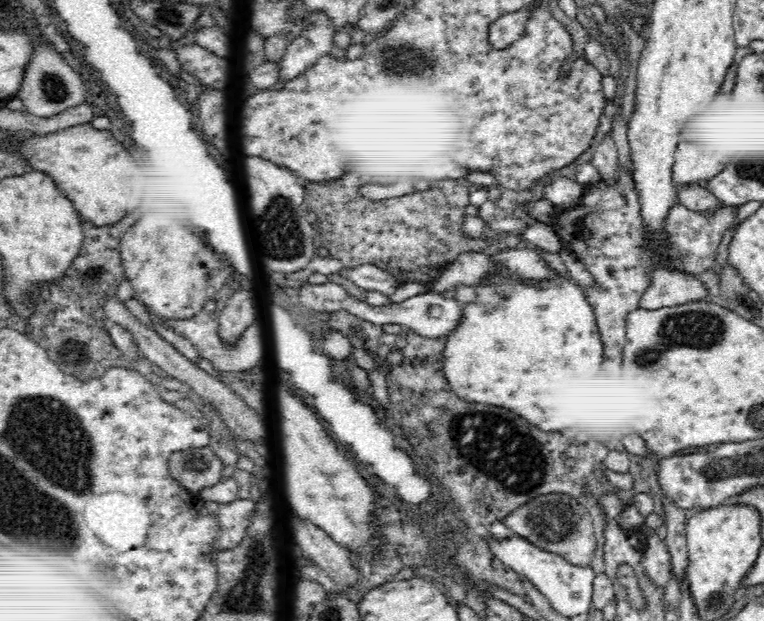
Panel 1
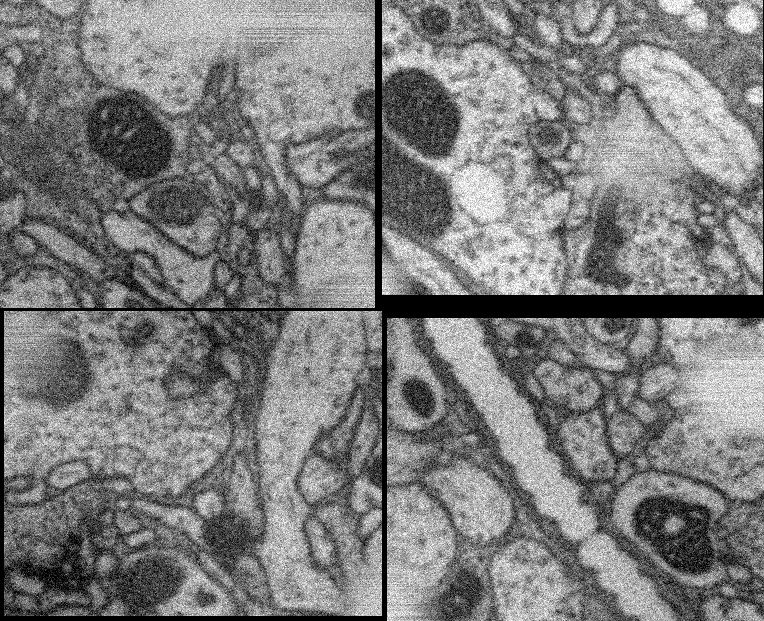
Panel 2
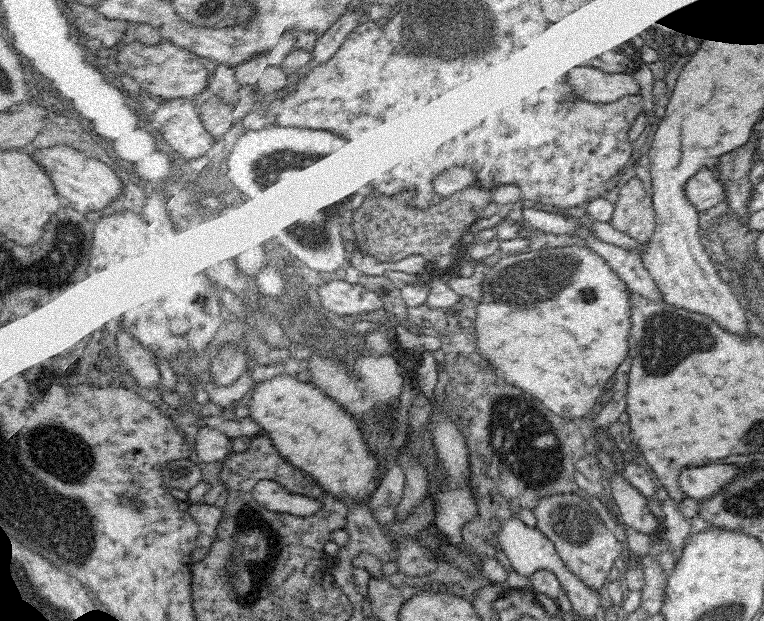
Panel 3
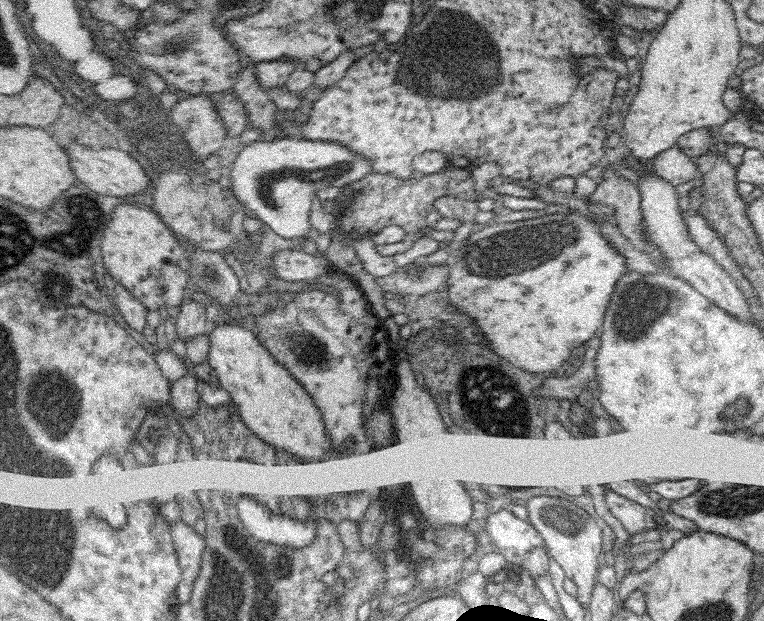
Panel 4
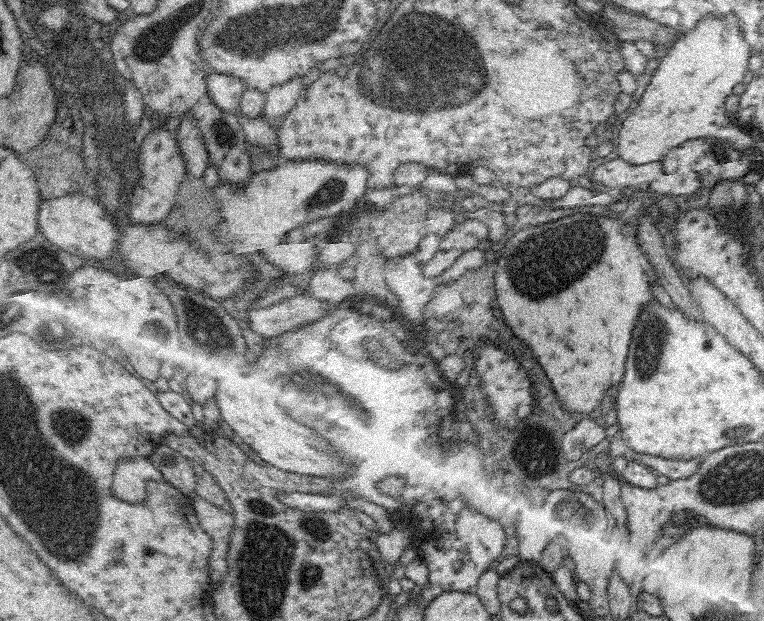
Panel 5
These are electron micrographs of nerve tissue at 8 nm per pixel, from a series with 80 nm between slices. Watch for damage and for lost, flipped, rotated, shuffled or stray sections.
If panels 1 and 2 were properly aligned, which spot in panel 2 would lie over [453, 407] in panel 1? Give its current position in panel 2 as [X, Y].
[84, 94]

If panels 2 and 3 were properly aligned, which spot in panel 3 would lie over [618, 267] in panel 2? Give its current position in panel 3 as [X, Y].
[241, 592]

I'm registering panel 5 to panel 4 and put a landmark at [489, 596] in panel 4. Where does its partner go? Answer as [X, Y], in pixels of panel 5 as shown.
[505, 599]

